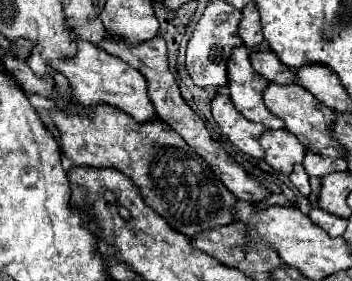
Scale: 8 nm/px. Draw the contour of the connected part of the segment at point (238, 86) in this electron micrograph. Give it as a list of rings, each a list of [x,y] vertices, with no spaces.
[[[244,46],[236,48],[228,62],[228,90],[232,102],[244,114],[244,118],[264,124],[268,130],[280,130],[284,128],[284,122],[274,116],[262,100],[268,84],[270,82],[252,68],[248,50]]]

